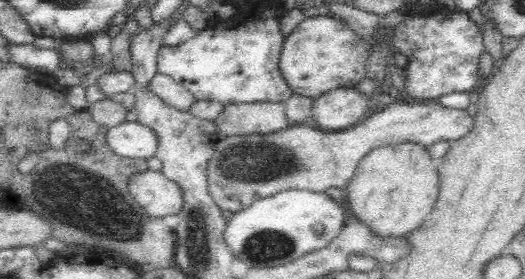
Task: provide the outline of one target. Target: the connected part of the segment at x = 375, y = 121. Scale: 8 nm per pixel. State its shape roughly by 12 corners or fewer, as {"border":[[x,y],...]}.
{"border":[[395,100],[342,131],[291,124],[221,136],[222,211],[349,184],[373,148],[473,128],[466,109]]}

